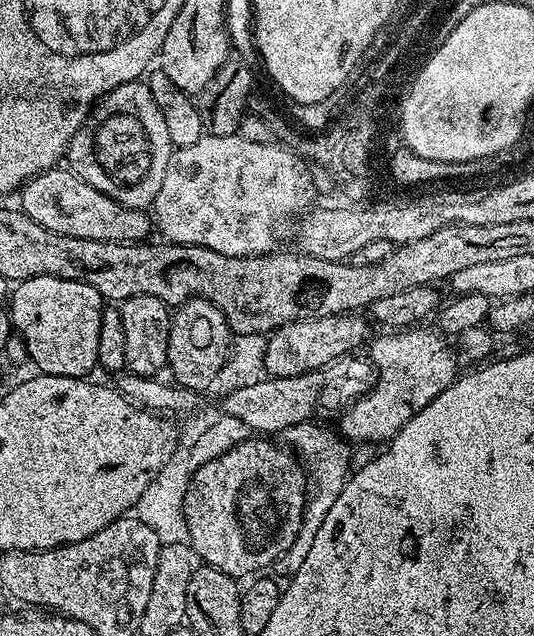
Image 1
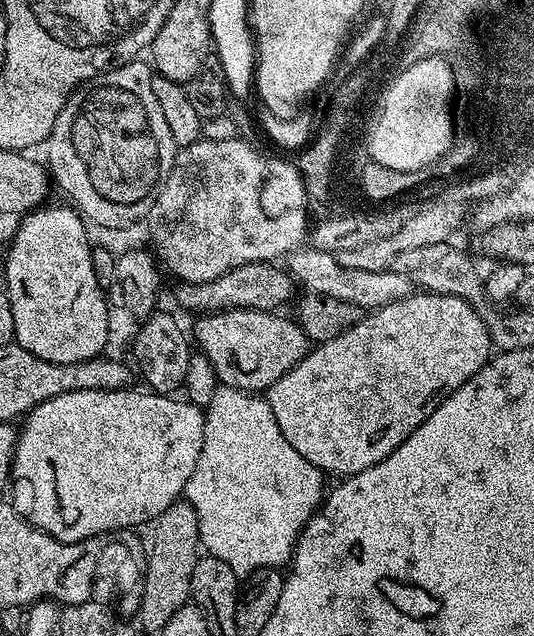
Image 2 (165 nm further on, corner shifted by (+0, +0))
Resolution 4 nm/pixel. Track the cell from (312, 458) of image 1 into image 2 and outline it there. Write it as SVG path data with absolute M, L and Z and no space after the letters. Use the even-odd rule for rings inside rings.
M220 386L204 413L202 454L198 454L198 466L194 466L190 482L186 482L183 499L194 506L194 514L198 514L201 549L226 562L236 577L243 578L259 568L280 568L291 561L301 528L326 495L324 480L325 473L306 462L306 458L286 442L282 430L278 430L278 422L274 422L274 410L270 410L263 395Z

